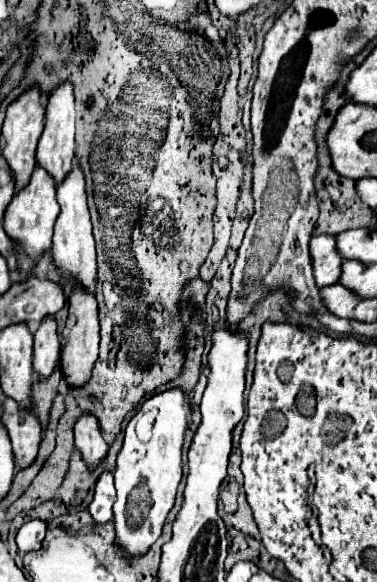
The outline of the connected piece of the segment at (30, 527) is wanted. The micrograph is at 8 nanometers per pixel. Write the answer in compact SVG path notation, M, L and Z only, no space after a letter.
M34 518L34 520L26 522L16 534L16 544L18 544L20 554L38 550L42 540L44 540L44 534L46 534L46 522L44 520Z

